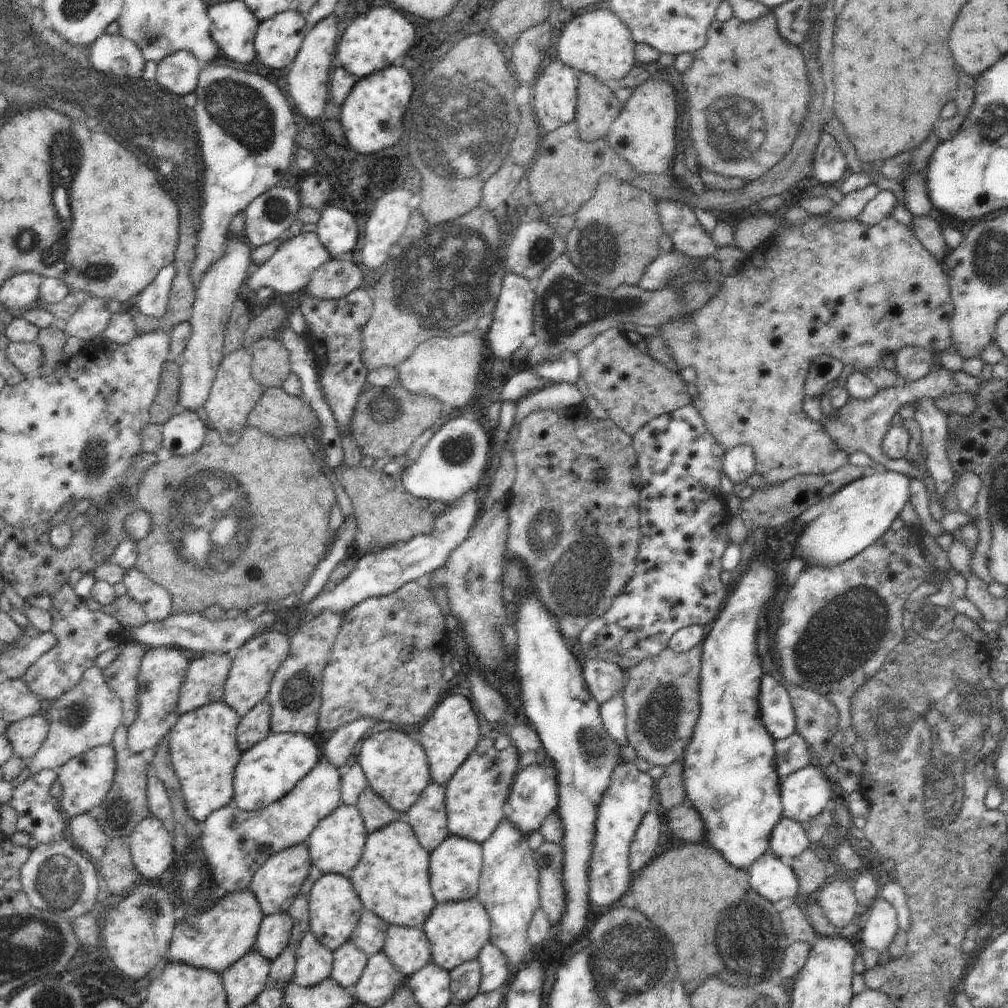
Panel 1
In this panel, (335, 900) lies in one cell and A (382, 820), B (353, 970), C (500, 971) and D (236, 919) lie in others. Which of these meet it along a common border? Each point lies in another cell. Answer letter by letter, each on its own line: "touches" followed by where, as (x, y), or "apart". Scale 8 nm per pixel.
A: apart
B: touches (341, 945)
C: apart
D: apart

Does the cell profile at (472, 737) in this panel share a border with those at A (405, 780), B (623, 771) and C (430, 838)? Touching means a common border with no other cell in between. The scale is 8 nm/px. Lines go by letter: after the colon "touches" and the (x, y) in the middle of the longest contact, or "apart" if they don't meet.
A: touches (426, 756)
B: apart
C: touches (438, 783)

